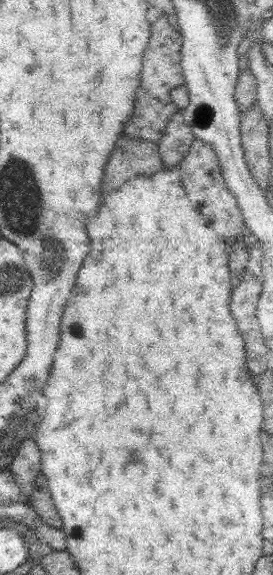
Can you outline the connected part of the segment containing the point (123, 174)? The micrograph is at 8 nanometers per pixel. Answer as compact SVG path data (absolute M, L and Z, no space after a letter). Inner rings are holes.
M126 135L120 137L114 145L112 155L106 161L104 177L102 177L102 191L112 191L124 185L132 175L156 175L158 169L158 145L150 141L136 141L128 139Z

